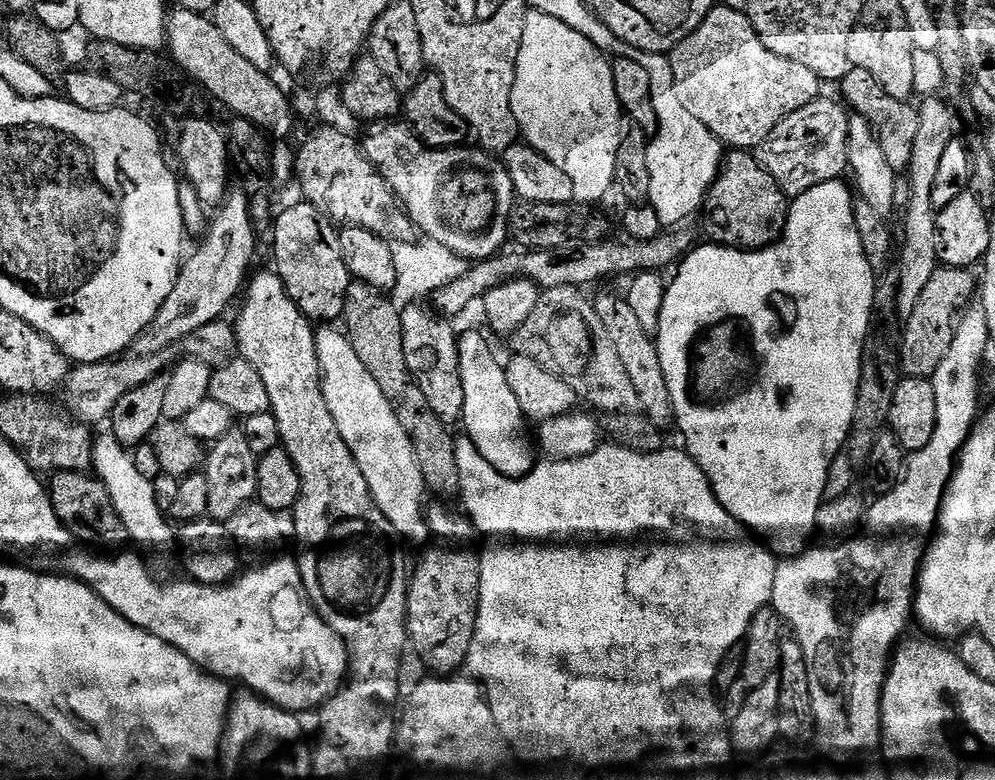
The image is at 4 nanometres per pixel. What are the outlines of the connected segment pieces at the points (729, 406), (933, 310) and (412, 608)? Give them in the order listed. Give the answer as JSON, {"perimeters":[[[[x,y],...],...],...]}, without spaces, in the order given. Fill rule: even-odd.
{"perimeters":[[[[843,179],[831,180],[795,197],[788,210],[788,225],[784,227],[783,236],[766,248],[726,248],[711,242],[705,243],[705,248],[693,247],[675,269],[676,277],[670,280],[664,289],[662,318],[654,335],[658,358],[662,358],[662,374],[666,374],[666,386],[670,386],[674,424],[675,427],[680,427],[680,432],[684,435],[683,447],[706,474],[718,502],[722,502],[724,509],[739,524],[763,537],[773,553],[784,558],[803,553],[812,532],[814,536],[817,531],[816,519],[818,510],[825,501],[823,487],[827,484],[832,459],[847,445],[848,431],[852,429],[860,371],[864,361],[864,345],[868,342],[870,329],[874,324],[872,312],[874,313],[877,307],[878,276],[872,271],[870,262],[866,262],[862,238],[858,236],[858,226],[852,213],[854,192],[844,183]]],[[[940,266],[934,270],[931,275],[930,282],[923,287],[922,294],[919,295],[918,302],[915,303],[914,312],[908,320],[903,321],[902,335],[898,340],[898,355],[900,357],[900,366],[904,376],[922,376],[931,378],[938,370],[938,366],[942,366],[942,358],[946,358],[946,354],[950,351],[951,344],[954,343],[954,336],[960,326],[960,317],[964,315],[970,308],[972,296],[978,292],[978,276],[975,271],[967,268],[949,268]]],[[[432,548],[417,564],[408,581],[408,634],[416,656],[432,674],[451,674],[466,662],[476,629],[480,601],[480,556],[468,548]]]]}

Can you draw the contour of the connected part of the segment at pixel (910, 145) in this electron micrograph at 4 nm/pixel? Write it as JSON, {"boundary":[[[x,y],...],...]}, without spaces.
{"boundary":[[[852,67],[844,75],[844,79],[839,81],[838,88],[844,91],[843,99],[847,105],[871,124],[882,146],[882,154],[886,154],[886,162],[890,162],[890,166],[898,174],[908,170],[911,166],[911,156],[914,154],[914,140],[919,124],[917,105],[906,100],[890,98],[882,82],[878,82],[878,78],[870,74],[870,70],[861,68]]]}

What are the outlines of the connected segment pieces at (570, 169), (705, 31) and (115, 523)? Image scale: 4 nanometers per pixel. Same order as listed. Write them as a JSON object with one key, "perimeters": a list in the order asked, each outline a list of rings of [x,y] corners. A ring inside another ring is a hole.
{"perimeters":[[[[535,10],[529,11],[526,26],[522,29],[522,50],[518,50],[516,77],[514,78],[514,90],[512,91],[512,109],[514,110],[517,129],[522,133],[526,143],[534,150],[541,152],[546,158],[550,158],[550,162],[554,162],[554,166],[561,168],[569,176],[570,182],[574,182],[574,201],[596,206],[601,203],[599,200],[608,191],[613,191],[616,179],[616,163],[618,162],[618,146],[622,142],[626,131],[626,123],[624,124],[626,113],[620,107],[620,102],[615,96],[614,74],[609,57],[599,48],[595,48],[582,34],[578,34],[578,30],[570,30],[570,26],[566,26],[566,22],[558,22],[558,18],[550,18],[550,14],[542,14]]],[[[717,6],[709,16],[690,34],[690,38],[682,41],[670,53],[674,70],[674,86],[678,90],[678,98],[698,122],[706,125],[721,144],[732,150],[756,150],[776,127],[790,114],[802,110],[810,102],[821,99],[822,81],[814,74],[814,70],[802,66],[802,62],[790,62],[790,58],[782,58],[774,54],[774,50],[766,50],[762,38],[750,26],[750,22],[738,10]]],[[[53,472],[46,487],[54,506],[54,514],[58,514],[73,537],[79,541],[85,540],[82,541],[85,545],[100,550],[120,550],[129,543],[126,525],[122,523],[122,518],[118,518],[118,510],[114,510],[114,502],[110,502],[110,494],[103,480],[88,472]]]]}

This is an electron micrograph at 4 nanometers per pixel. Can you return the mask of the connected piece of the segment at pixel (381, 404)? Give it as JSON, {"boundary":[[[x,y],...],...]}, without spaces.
{"boundary":[[[336,326],[321,327],[316,333],[316,349],[326,406],[330,414],[334,414],[334,426],[338,426],[342,442],[346,442],[354,454],[362,478],[366,478],[366,486],[370,486],[378,510],[390,518],[394,530],[405,541],[426,539],[430,529],[424,504],[424,475],[418,466],[414,446],[406,430],[402,430],[402,422],[398,422],[392,404],[386,394],[382,394],[378,382],[374,382],[370,370],[362,366],[362,358],[354,354],[351,340],[341,329],[339,332]]]}

